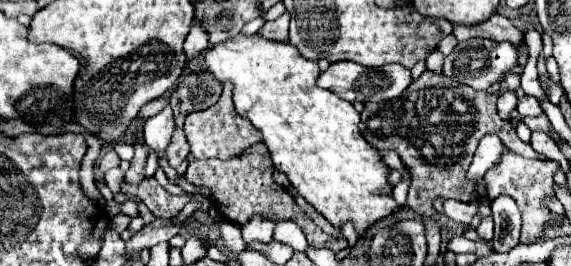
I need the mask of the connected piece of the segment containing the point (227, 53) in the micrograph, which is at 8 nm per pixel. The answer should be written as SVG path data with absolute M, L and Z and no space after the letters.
M236 34L228 38L228 42L208 48L200 68L212 72L220 84L230 82L234 86L232 100L236 112L260 130L274 168L284 172L298 194L304 196L328 222L334 226L354 222L358 234L362 234L372 222L398 210L398 204L390 196L378 196L378 190L388 182L388 168L376 150L362 138L358 130L360 114L350 102L316 86L316 78L320 74L316 60L302 58L288 42L272 42L260 34Z

